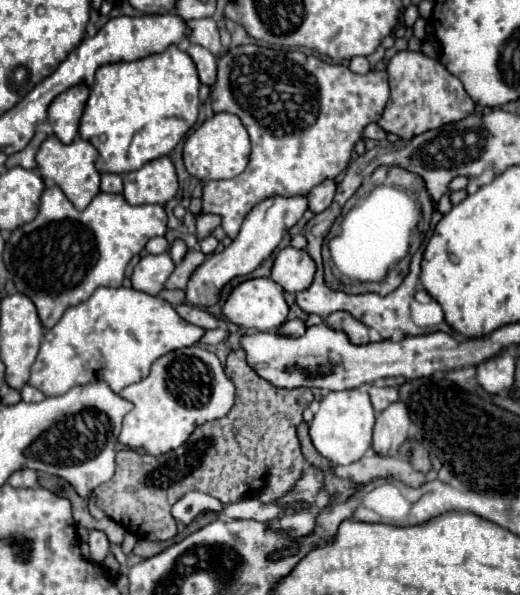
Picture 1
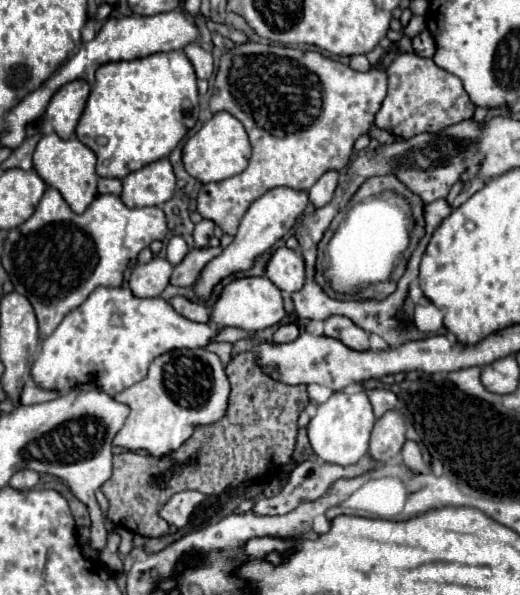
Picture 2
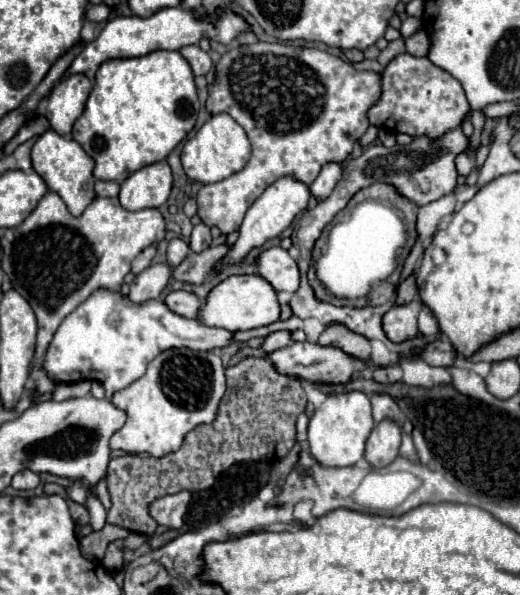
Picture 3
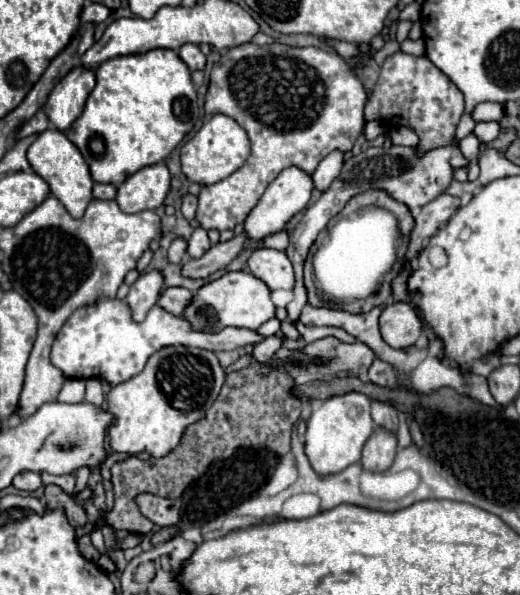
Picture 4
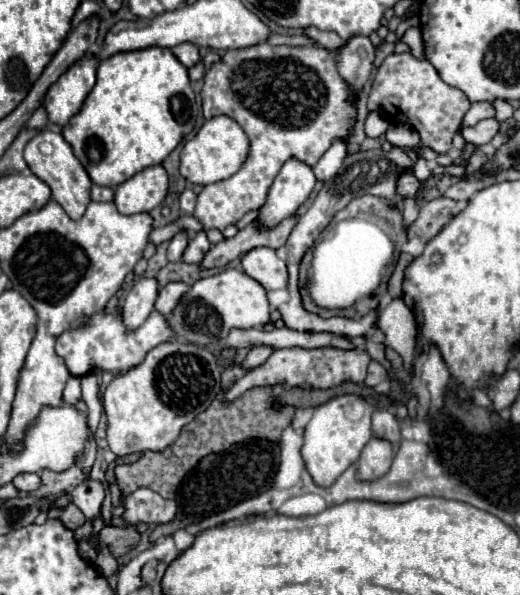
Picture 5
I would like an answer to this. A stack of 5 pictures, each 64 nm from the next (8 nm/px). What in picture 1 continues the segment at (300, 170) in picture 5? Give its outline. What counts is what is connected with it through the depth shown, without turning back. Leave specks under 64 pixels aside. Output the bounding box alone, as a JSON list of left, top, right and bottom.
[186,196,308,306]

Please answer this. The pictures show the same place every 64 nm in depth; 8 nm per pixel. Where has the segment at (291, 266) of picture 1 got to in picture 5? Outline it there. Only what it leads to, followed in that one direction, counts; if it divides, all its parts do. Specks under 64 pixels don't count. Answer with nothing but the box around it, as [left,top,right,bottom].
[242,248,288,290]

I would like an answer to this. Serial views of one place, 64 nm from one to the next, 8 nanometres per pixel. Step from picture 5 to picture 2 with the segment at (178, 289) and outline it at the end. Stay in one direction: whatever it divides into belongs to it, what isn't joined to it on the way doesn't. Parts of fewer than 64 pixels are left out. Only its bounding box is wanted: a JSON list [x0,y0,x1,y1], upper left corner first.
[170,296,208,322]

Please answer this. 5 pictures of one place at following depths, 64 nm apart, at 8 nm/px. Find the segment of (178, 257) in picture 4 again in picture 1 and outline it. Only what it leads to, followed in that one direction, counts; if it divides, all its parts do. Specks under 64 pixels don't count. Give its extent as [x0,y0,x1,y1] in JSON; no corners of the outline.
[168,238,188,264]

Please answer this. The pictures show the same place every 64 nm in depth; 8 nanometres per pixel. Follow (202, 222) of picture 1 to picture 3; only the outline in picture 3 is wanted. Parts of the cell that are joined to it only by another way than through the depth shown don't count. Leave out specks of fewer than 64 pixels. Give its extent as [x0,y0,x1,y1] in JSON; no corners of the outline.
[190,222,212,252]

